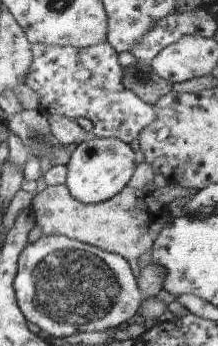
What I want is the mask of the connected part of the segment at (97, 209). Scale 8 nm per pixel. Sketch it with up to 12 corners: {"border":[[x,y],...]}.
{"border":[[66,184],[32,198],[45,236],[138,258],[173,217],[128,186],[99,204]]}

